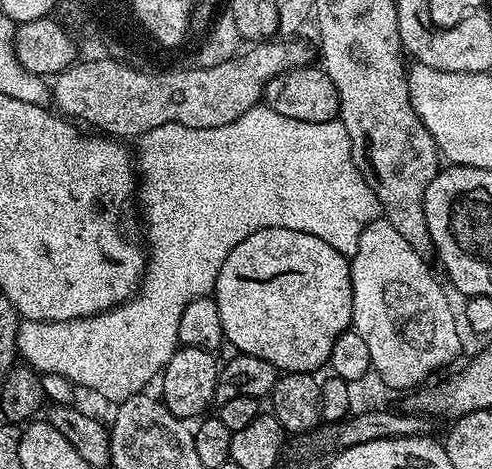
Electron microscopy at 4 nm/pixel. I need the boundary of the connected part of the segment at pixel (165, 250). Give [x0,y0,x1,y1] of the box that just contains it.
[16,105,380,405]

